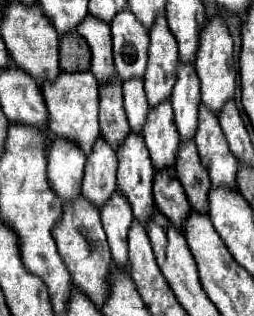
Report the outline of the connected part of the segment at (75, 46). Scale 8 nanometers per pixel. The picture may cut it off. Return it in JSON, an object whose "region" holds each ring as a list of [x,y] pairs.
{"region":[[[73,29],[61,37],[59,65],[63,71],[87,71],[91,69],[91,49],[87,41]]]}

